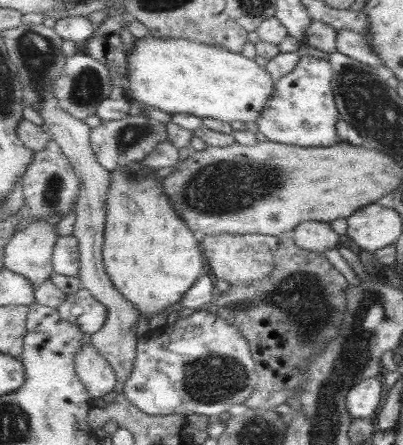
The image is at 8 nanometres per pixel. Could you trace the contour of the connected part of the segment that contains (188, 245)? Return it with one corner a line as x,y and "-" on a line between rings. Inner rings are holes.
137,160
135,162
130,162
125,166
118,166
115,170
111,171
111,174
112,183
110,184
107,199
108,215
105,230
105,244
103,247
105,268
110,274
113,284
116,285
125,298
128,298
139,309
141,315
150,317
153,316
153,314
161,314
161,312
165,312
165,310
174,309
177,307
177,304
181,302
185,293
187,293
188,290
196,284
198,278
200,276
207,275
207,271
205,271
205,260
207,258
203,253
201,237
196,234
196,232
193,232
192,228
189,228
189,224
185,222
179,214
177,214
175,207
172,205
172,199
164,189
163,171
146,166
142,160

